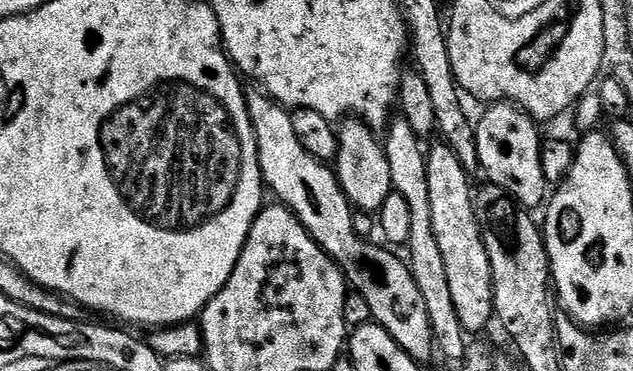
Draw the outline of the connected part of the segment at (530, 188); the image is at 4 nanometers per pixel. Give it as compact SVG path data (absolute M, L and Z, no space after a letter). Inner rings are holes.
M507 102L487 105L481 120L475 121L476 149L480 168L485 172L487 183L498 186L522 208L536 210L549 199L550 183L543 173L542 128L523 108ZM541 134L541 138L540 138Z

